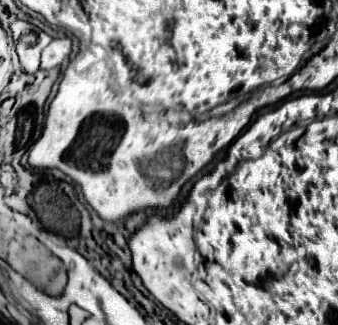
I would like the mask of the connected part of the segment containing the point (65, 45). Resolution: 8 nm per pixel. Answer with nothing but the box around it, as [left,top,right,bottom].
[41,38,71,70]

